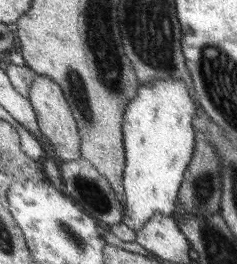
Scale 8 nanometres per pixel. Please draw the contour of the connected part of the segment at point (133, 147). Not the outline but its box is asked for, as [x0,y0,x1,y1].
[122,78,199,232]

